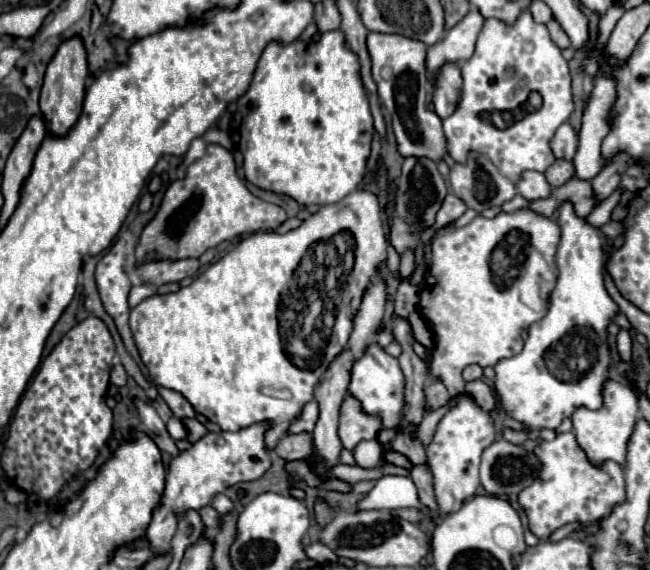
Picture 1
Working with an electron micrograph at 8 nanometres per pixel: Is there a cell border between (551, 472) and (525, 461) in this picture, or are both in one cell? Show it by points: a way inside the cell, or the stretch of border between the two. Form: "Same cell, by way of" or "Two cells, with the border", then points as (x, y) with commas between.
Two cells, with the border (516, 499), (519, 492), (522, 492), (527, 486), (534, 483), (542, 468), (538, 457), (535, 456), (531, 449)

